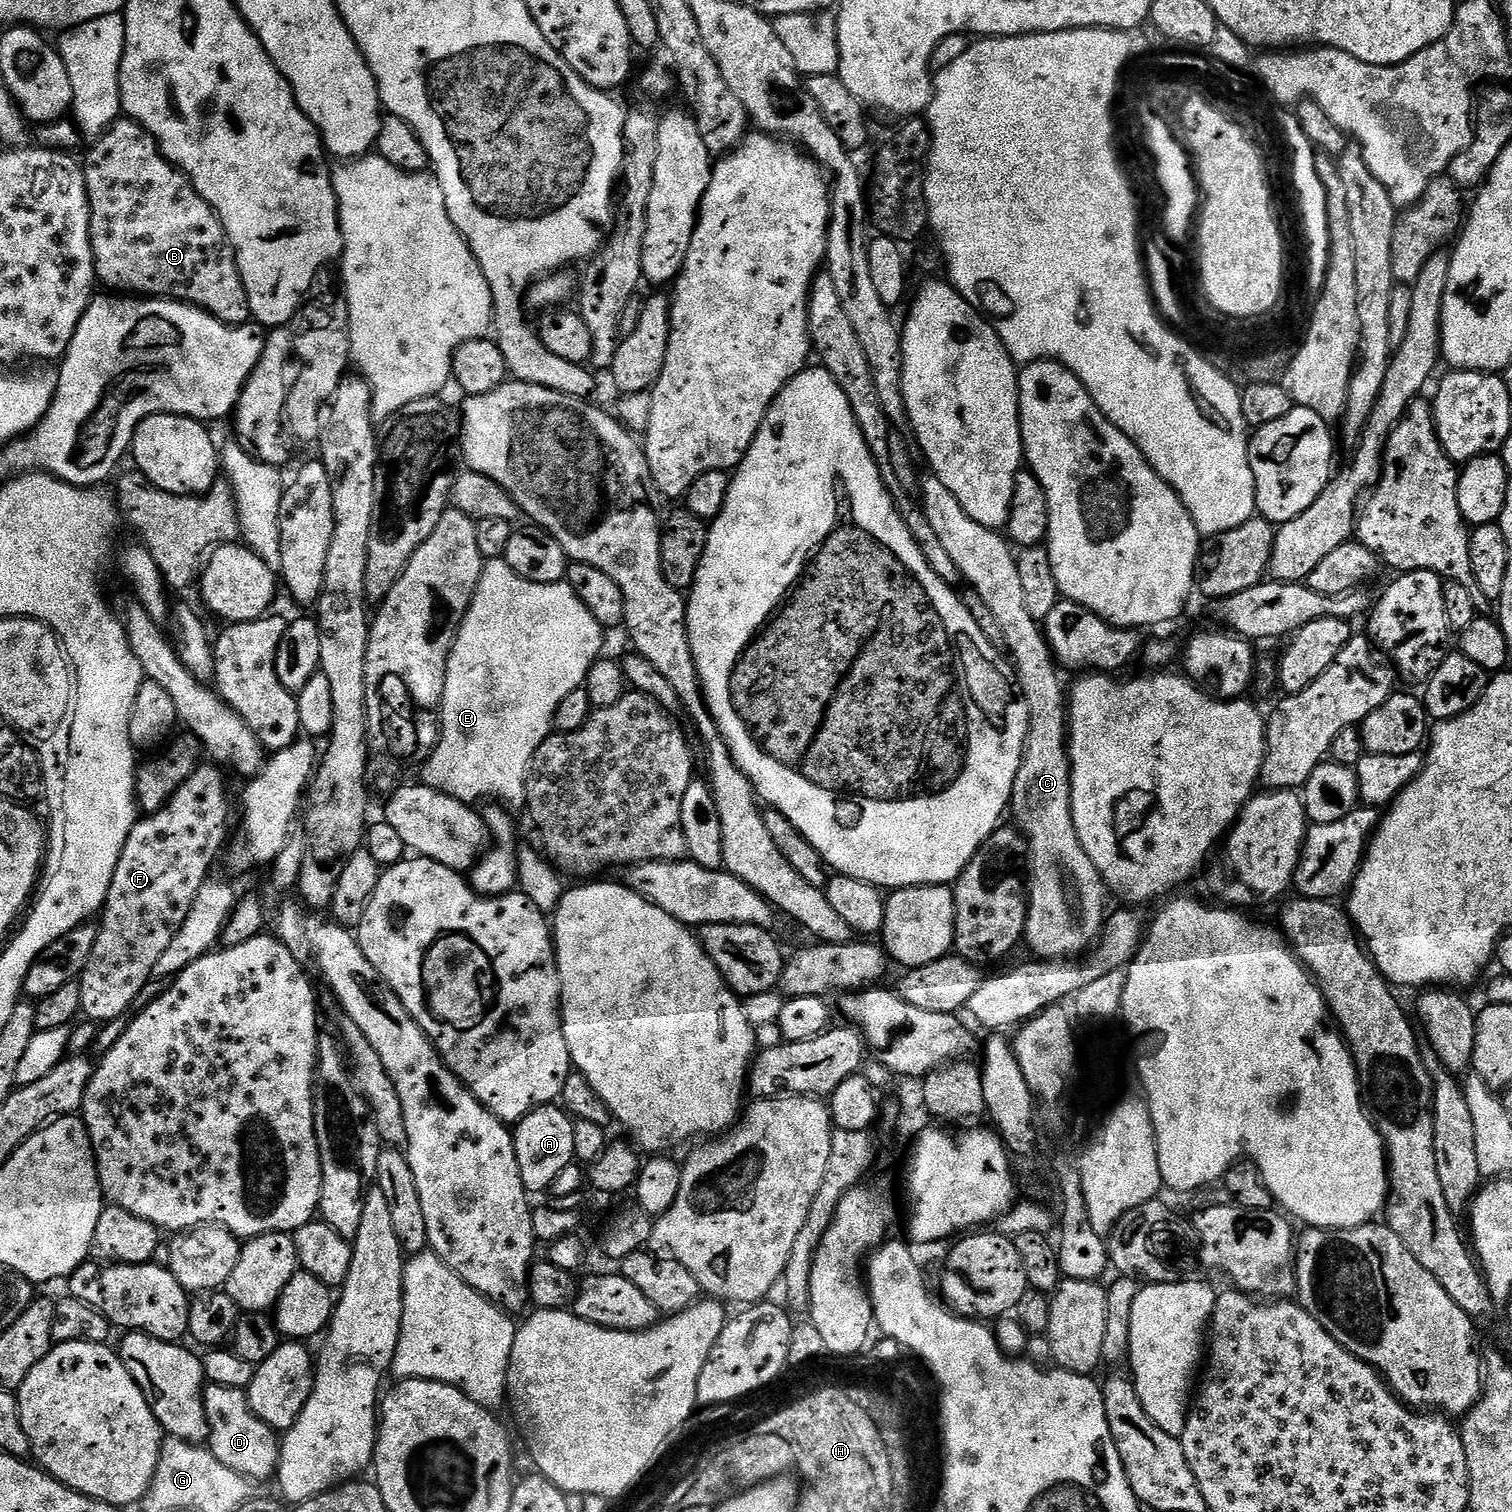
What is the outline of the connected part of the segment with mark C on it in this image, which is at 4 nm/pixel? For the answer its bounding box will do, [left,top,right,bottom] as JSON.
[918,474,1106,961]

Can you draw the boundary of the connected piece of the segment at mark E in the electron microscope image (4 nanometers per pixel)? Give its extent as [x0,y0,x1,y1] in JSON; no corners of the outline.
[423,559,605,809]

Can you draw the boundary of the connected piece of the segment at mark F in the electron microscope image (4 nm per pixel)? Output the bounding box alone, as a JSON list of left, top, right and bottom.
[78,763,232,1026]

